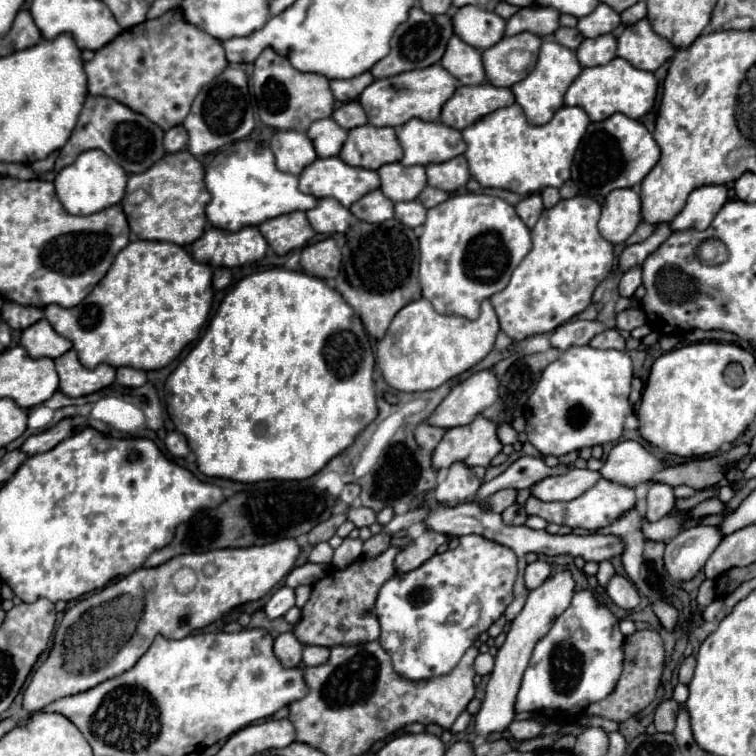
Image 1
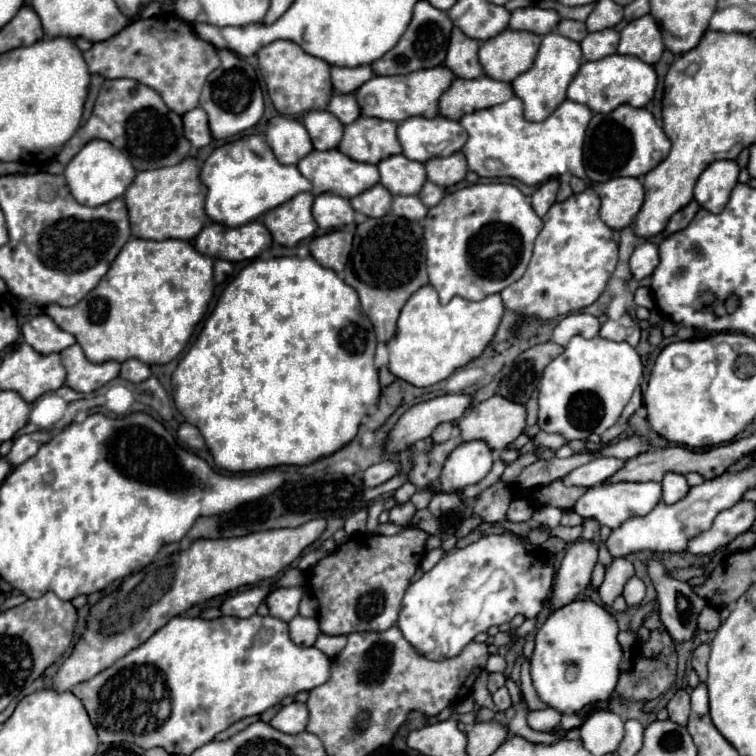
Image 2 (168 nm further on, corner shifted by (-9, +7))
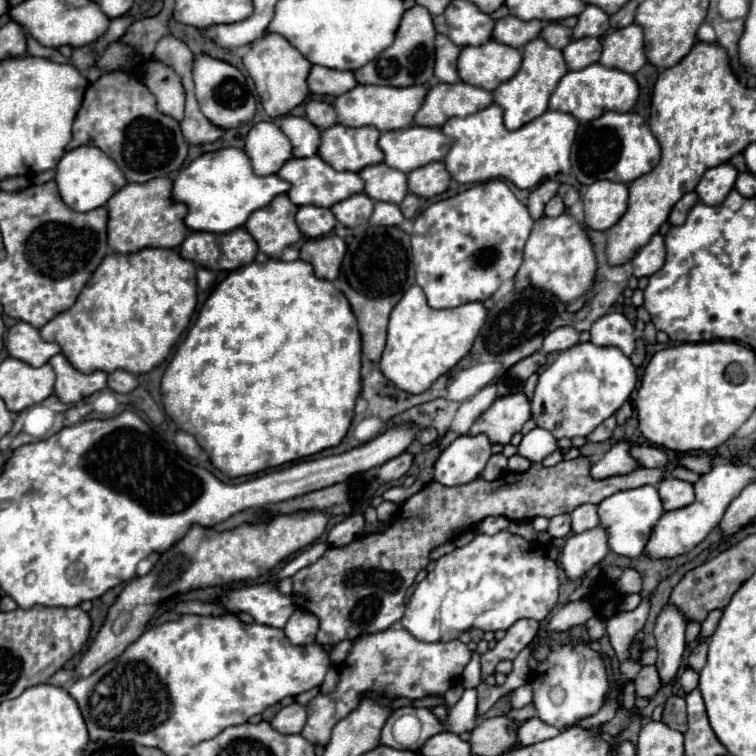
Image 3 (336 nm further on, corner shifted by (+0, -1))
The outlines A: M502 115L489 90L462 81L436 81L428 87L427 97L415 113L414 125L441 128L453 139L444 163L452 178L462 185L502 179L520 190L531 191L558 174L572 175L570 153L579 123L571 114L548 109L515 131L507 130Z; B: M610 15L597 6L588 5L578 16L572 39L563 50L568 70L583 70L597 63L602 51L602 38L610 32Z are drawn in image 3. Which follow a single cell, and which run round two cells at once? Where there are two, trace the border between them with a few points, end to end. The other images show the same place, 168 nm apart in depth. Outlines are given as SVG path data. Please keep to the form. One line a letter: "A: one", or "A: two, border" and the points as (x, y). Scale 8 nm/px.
A: two, border (494, 103), (462, 117), (451, 117), (441, 128)
B: two, border (572, 39), (585, 36), (599, 37), (601, 39)

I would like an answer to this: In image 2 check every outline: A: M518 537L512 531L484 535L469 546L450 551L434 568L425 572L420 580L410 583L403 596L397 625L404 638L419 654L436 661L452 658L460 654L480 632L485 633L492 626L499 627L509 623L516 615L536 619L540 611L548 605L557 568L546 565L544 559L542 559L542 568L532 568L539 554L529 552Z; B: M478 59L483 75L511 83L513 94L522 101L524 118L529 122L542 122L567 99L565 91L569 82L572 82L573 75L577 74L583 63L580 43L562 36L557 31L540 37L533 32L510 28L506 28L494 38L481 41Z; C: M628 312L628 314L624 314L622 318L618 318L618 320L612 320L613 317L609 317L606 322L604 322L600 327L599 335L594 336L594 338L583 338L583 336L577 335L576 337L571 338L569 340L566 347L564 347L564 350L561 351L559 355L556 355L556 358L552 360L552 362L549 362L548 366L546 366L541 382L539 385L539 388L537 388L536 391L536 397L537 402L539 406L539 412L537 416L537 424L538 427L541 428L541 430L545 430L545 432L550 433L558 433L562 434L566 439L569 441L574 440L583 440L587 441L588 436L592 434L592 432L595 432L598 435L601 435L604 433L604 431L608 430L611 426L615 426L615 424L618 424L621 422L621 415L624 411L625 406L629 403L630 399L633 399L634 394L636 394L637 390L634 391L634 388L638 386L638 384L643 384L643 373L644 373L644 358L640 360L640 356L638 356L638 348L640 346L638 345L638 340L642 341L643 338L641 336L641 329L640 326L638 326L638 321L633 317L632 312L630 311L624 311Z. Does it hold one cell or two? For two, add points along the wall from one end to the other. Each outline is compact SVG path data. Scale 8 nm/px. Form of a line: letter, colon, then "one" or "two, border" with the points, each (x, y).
A: one
B: two, border (541, 37), (533, 62), (527, 69), (516, 75), (511, 82)
C: two, border (599, 335), (608, 339), (627, 341), (637, 348)

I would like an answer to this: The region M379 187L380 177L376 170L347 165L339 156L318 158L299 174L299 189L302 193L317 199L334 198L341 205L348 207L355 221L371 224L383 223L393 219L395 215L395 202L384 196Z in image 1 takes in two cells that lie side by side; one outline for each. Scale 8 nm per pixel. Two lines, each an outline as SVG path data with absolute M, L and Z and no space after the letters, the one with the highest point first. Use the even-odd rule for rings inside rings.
M339 156L318 158L299 174L299 189L302 193L317 197L317 199L334 198L348 208L359 201L361 197L370 191L379 189L379 187L380 177L376 170L347 165Z
M379 189L370 191L359 201L348 208L354 215L355 221L379 224L391 220L395 215L395 202L384 196Z

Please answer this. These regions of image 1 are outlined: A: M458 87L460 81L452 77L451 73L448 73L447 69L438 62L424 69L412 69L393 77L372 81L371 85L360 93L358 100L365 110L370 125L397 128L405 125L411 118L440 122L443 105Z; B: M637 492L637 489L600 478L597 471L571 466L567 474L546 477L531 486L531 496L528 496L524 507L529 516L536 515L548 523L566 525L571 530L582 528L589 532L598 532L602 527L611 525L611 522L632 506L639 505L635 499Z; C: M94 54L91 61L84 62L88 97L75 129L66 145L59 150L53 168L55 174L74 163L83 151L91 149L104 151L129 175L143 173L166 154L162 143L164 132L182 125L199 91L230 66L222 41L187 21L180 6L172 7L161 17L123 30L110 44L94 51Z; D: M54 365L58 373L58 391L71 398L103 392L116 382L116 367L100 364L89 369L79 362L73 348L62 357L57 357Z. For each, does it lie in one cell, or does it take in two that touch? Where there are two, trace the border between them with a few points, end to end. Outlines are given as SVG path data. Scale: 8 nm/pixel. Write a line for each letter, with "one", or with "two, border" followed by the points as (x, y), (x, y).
A: one
B: two, border (600, 478), (589, 488), (586, 488), (570, 500), (544, 501), (531, 497)
C: two, border (88, 94), (107, 96), (122, 102), (132, 110), (146, 116), (163, 132)
D: one

